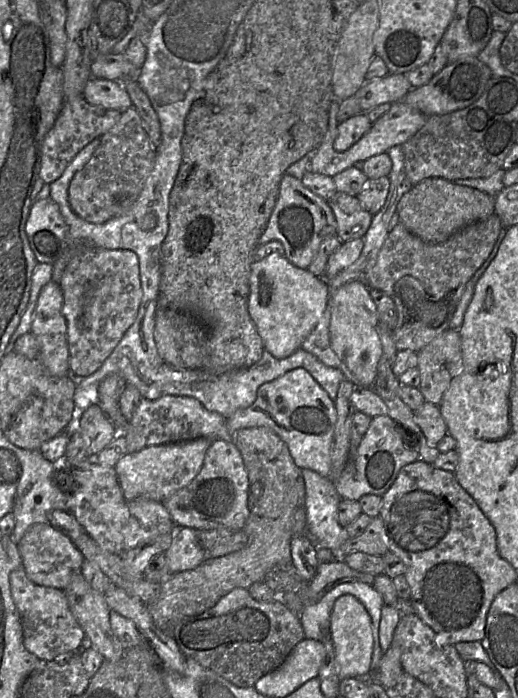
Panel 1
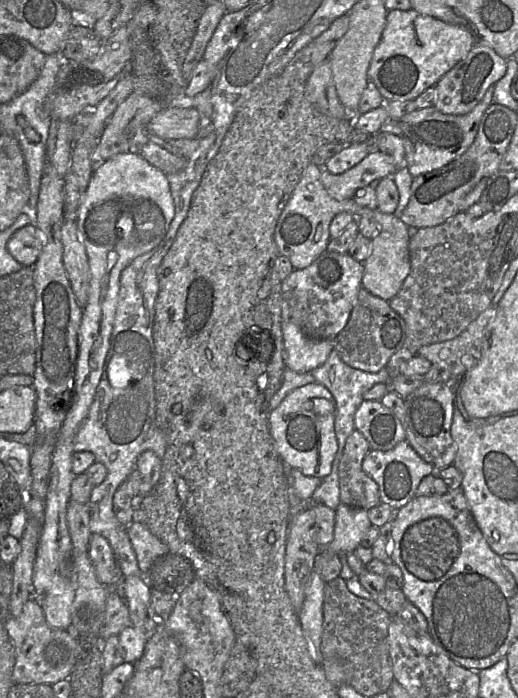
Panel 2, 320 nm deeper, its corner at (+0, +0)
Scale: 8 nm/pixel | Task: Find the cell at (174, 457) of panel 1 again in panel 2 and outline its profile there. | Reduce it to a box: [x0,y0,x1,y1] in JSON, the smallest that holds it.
[269,382,338,478]

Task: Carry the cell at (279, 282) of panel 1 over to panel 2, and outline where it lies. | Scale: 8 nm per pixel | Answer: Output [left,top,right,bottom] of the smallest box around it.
[282,318,334,373]

